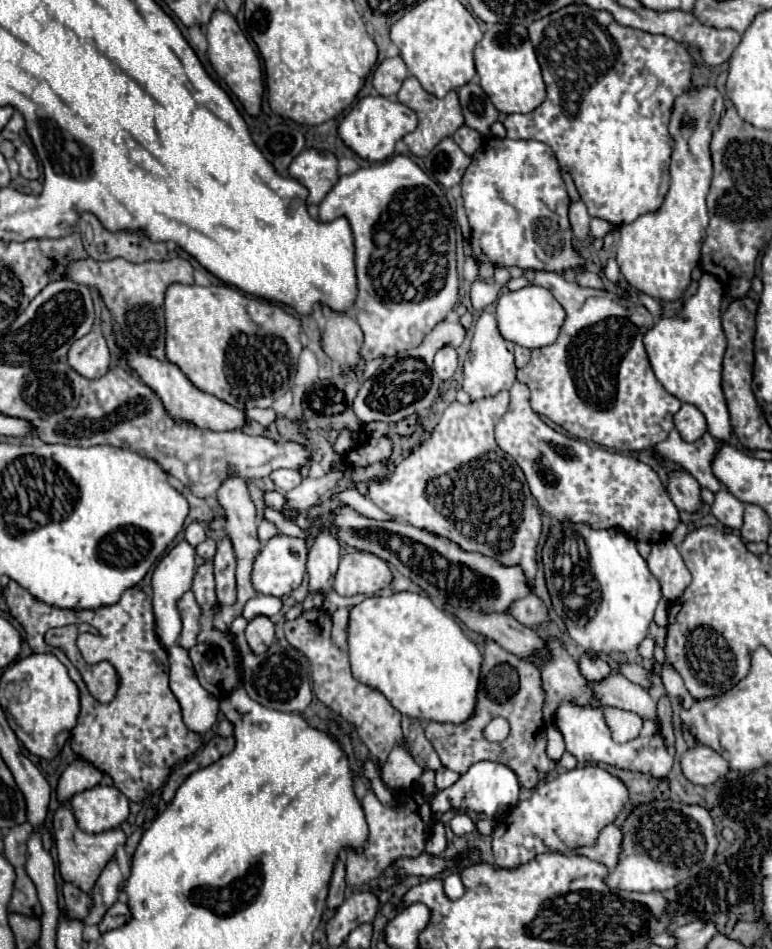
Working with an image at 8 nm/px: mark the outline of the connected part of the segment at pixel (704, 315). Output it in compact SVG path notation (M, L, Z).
M705 273L699 281L697 293L689 299L683 299L675 315L661 315L661 319L645 333L643 345L661 385L681 403L695 405L705 415L709 433L719 441L727 441L731 435L731 425L727 403L721 389L721 363L727 347L719 311L721 295L721 283L713 275Z

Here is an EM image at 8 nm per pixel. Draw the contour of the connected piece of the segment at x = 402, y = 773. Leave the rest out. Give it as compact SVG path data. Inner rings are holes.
M395 745L381 767L381 777L387 789L395 793L399 789L415 787L421 777L421 771L423 769L413 761L411 753L403 745Z

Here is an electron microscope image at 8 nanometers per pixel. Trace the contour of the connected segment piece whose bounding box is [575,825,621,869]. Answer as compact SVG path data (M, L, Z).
M607 825L605 829L601 829L595 845L575 849L577 855L589 857L589 859L593 859L597 863L603 863L609 869L615 867L619 851L621 851L621 831L619 831L617 825Z

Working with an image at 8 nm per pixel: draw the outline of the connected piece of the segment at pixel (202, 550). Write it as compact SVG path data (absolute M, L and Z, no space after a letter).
M205 539L201 545L197 545L197 555L203 559L203 561L213 561L213 557L215 557L215 541L211 541L211 539Z

